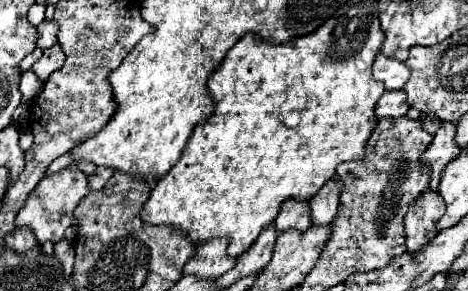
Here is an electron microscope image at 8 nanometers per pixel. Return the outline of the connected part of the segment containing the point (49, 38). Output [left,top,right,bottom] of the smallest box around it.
[37,19,57,49]

